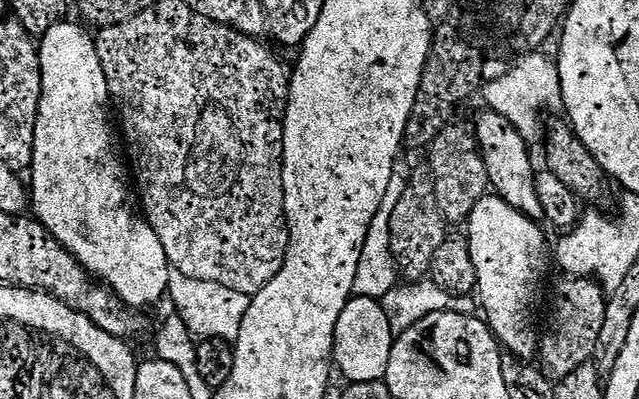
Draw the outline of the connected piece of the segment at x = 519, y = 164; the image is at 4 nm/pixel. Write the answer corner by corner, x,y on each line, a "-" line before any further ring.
490,110
480,111
478,115
480,125
477,141
479,141
479,149
483,153
483,161
486,164
488,183
496,195
509,202
514,209
532,218
540,217
543,207
537,197
535,184
537,172
536,169
533,170
528,141
503,115

